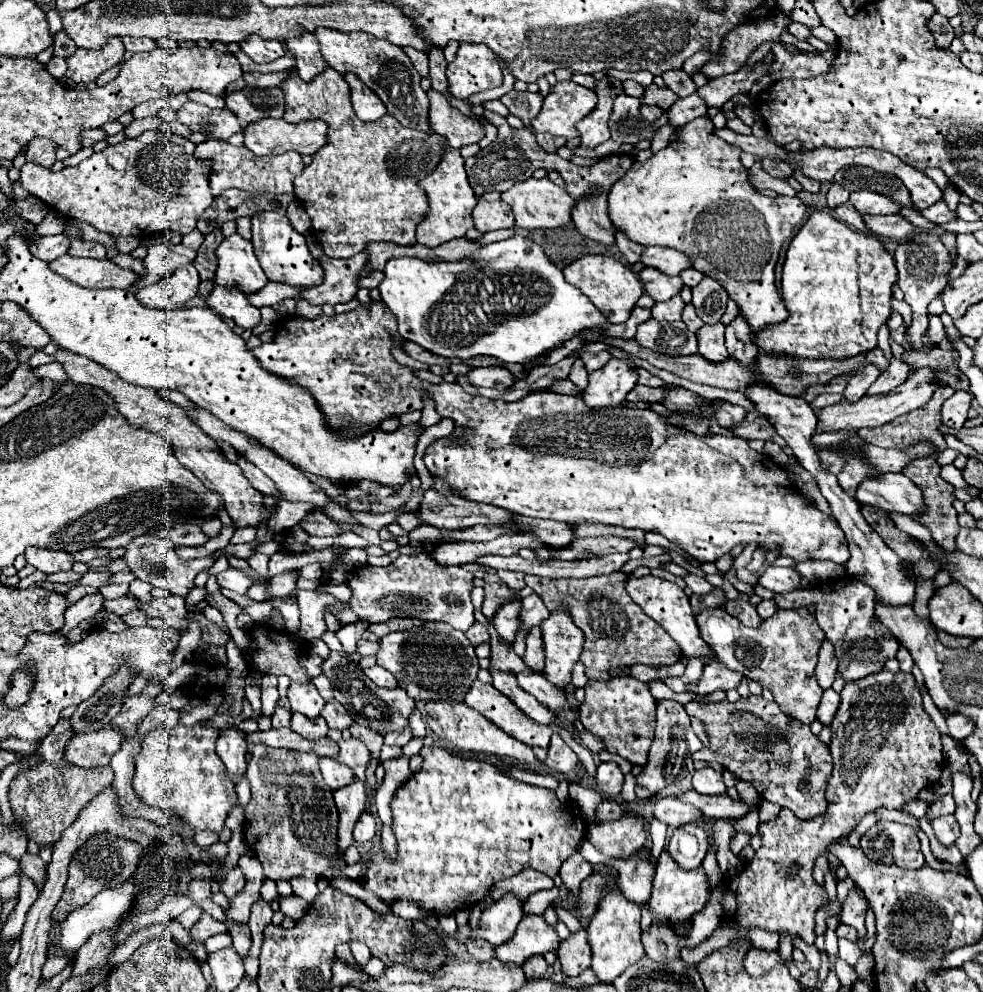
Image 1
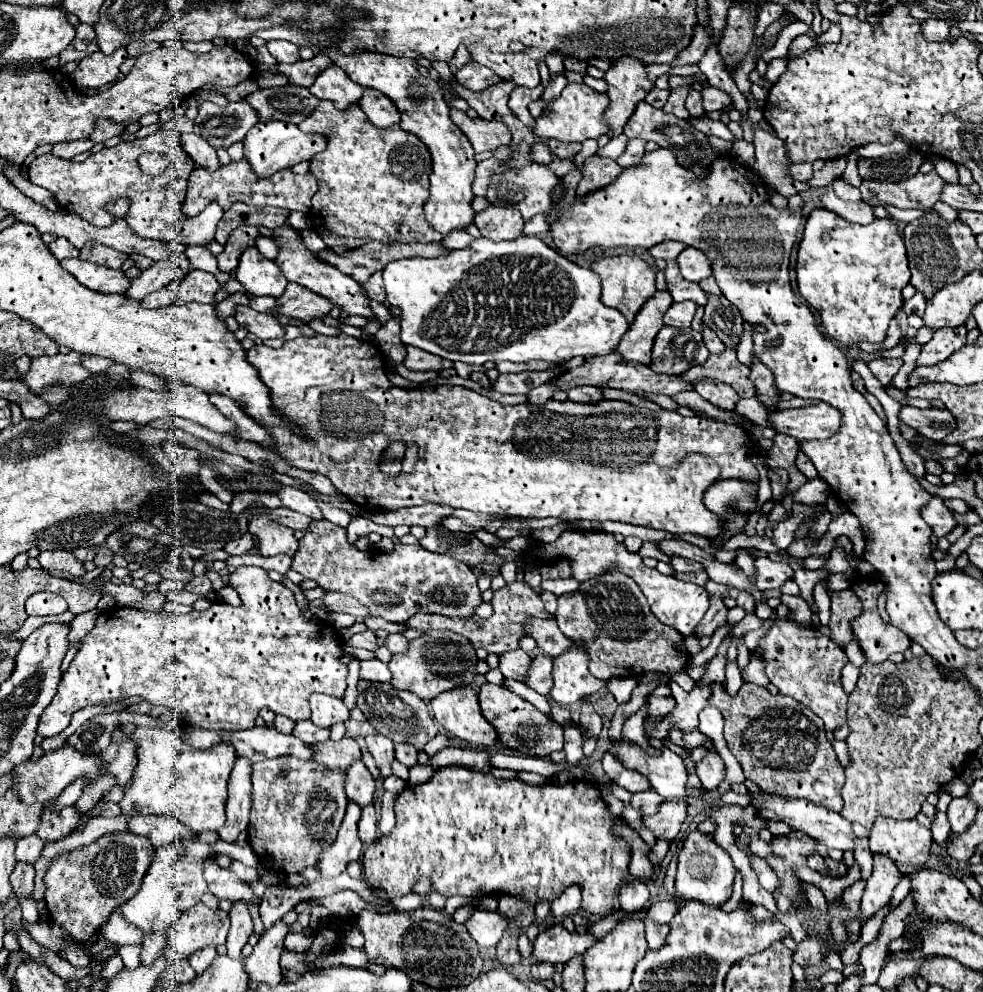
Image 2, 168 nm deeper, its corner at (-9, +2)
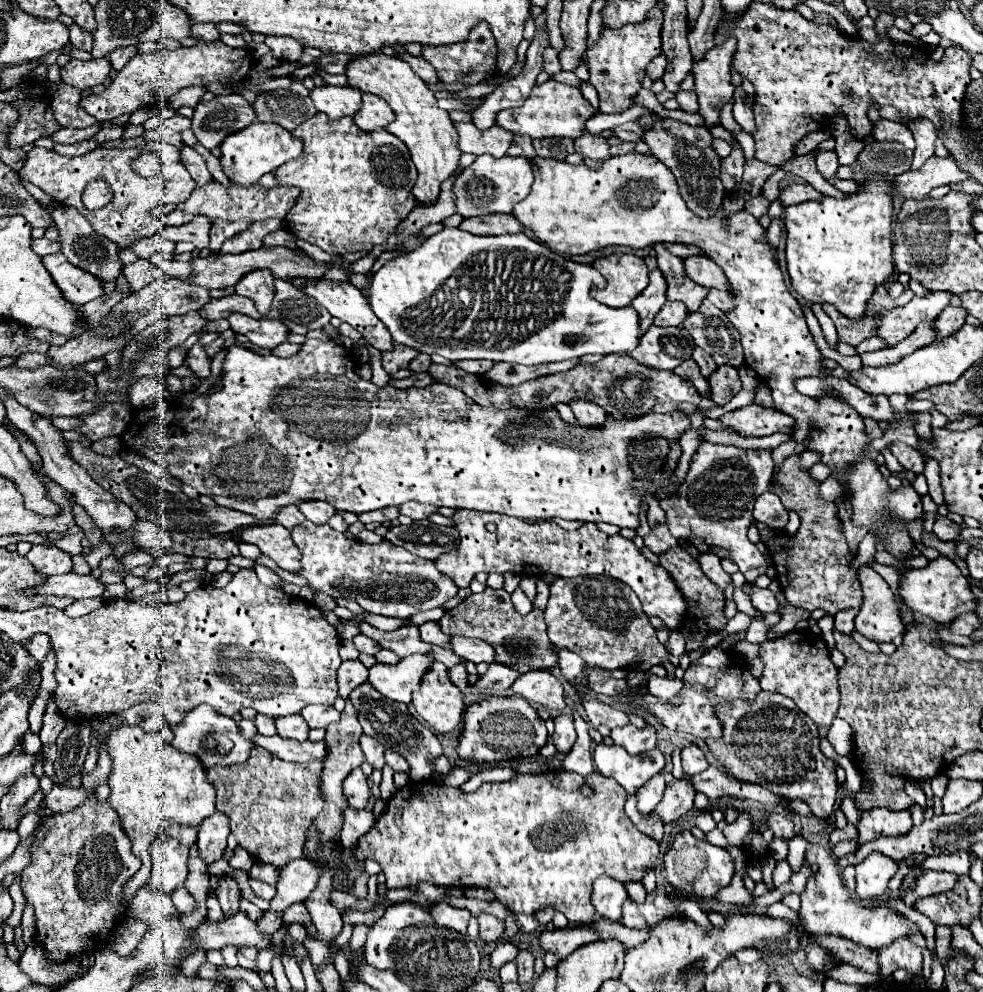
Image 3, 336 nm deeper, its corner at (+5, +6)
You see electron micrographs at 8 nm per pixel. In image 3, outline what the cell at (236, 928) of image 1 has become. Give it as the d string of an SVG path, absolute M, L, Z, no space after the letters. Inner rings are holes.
M226 876L220 880L218 888L216 888L216 896L220 900L220 906L222 906L222 912L224 912L224 918L228 916L234 916L238 912L238 902L240 902L240 888L238 884Z

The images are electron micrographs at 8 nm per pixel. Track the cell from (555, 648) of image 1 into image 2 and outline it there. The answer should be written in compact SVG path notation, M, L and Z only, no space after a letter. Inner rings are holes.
M576 644L570 652L564 652L554 660L552 670L552 692L550 698L558 704L574 704L586 694L594 694L600 688L606 688L606 682L594 678L588 670L588 654Z

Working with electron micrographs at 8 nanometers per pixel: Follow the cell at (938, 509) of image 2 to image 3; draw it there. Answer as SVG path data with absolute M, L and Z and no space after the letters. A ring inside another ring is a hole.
M940 514L936 516L936 520L934 520L934 534L940 540L954 540L958 536L958 532L960 532L958 524L954 524L954 522L948 524L946 516L940 516Z

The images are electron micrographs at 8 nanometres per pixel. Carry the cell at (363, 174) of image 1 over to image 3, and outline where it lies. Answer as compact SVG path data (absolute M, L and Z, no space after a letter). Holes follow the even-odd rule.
M322 112L298 124L292 134L304 142L304 152L296 160L280 166L276 170L276 178L278 184L296 186L302 190L294 208L286 214L286 226L294 236L320 246L328 254L348 254L370 252L372 246L384 244L390 236L398 234L396 230L400 222L406 220L406 216L416 208L416 200L410 192L416 182L416 168L402 140L398 140L386 128L364 132L350 116L328 120L328 116Z

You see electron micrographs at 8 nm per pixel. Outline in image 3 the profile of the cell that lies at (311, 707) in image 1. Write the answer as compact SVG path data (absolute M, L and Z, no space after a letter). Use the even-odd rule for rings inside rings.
M306 706L300 714L310 728L326 728L328 724L340 720L340 712L334 706Z

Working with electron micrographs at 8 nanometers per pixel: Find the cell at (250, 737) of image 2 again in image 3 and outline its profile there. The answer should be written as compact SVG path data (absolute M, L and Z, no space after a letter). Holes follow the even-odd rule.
M200 704L194 710L190 710L178 726L172 726L172 732L174 740L170 744L182 752L196 754L206 768L216 764L246 762L250 758L250 750L254 748L254 740L246 740L232 718L216 714L208 704Z

